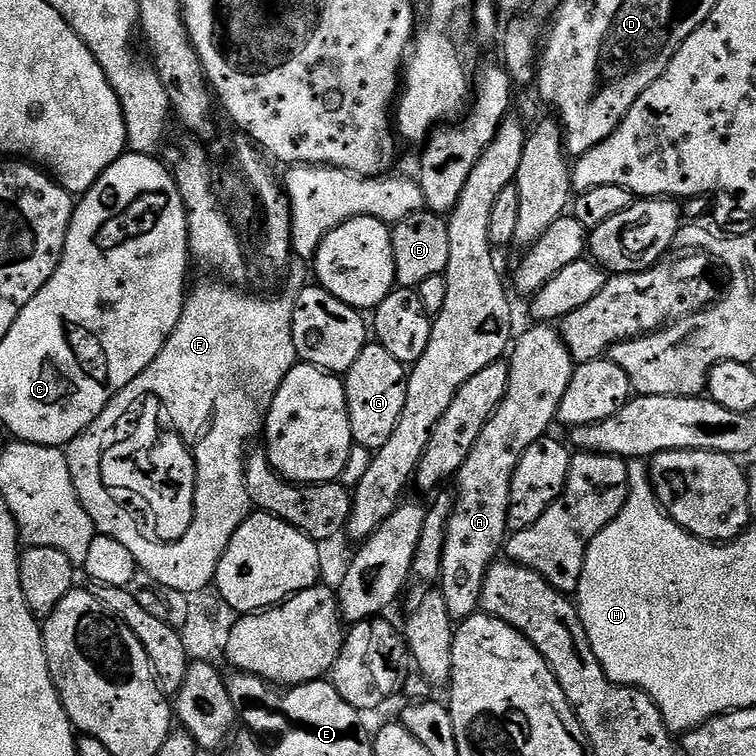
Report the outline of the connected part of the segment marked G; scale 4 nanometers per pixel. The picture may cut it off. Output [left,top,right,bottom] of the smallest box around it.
[343,342,406,450]

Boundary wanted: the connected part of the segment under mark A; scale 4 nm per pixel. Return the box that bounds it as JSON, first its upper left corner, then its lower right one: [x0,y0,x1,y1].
[438,322,574,622]

